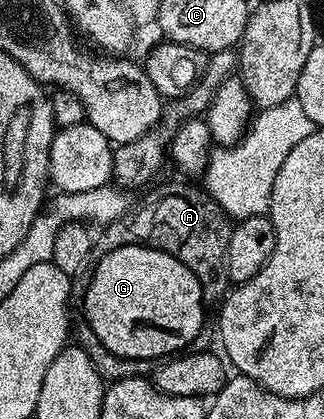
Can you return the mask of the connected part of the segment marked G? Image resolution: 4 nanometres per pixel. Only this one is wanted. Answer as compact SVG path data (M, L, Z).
M125 244L120 250L104 254L93 265L90 272L90 285L84 301L84 318L88 326L100 338L100 342L112 354L129 360L143 362L161 361L173 357L190 344L202 332L202 283L174 256L173 251L152 248L144 244Z

